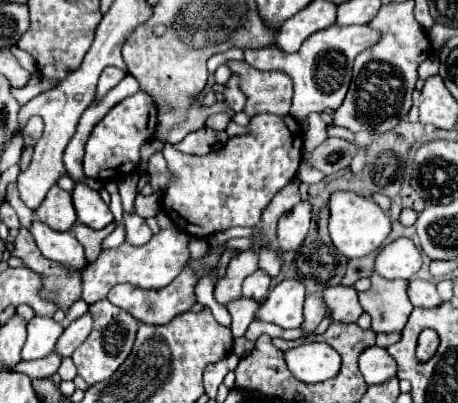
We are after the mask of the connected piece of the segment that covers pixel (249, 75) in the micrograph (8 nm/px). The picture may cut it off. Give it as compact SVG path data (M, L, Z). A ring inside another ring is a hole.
M228 61L226 65L234 75L240 77L240 89L246 95L244 113L248 117L254 117L258 113L276 113L276 115L290 113L294 89L292 79L286 73L248 71L250 67L246 63L236 61Z

